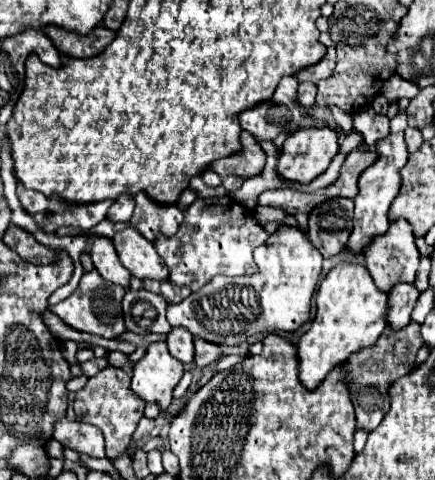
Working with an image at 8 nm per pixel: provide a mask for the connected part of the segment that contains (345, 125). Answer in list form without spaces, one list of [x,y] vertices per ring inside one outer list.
[[[331,105],[331,107],[327,107],[327,109],[331,111],[333,119],[337,119],[337,123],[339,123],[339,127],[341,127],[343,135],[345,135],[347,131],[351,131],[351,127],[353,127],[353,115],[351,115],[351,113],[347,113],[347,111],[343,111],[343,109],[335,107],[335,105]]]

